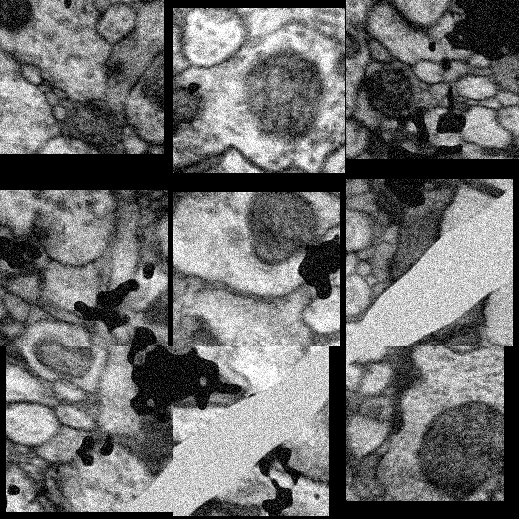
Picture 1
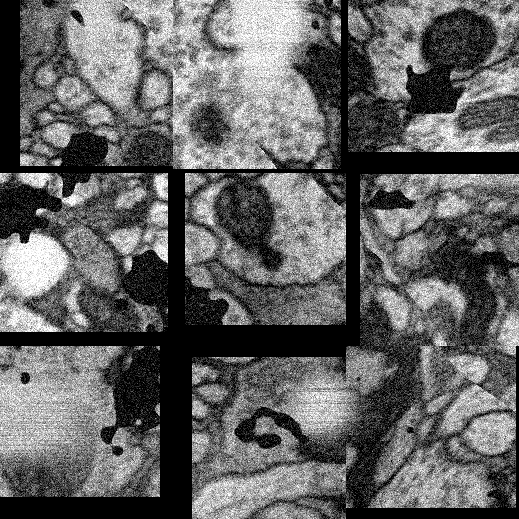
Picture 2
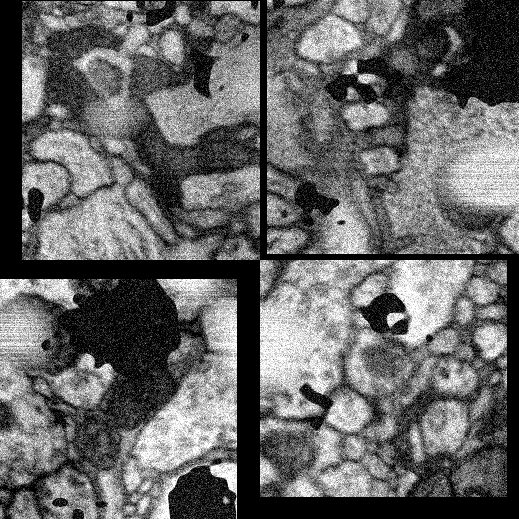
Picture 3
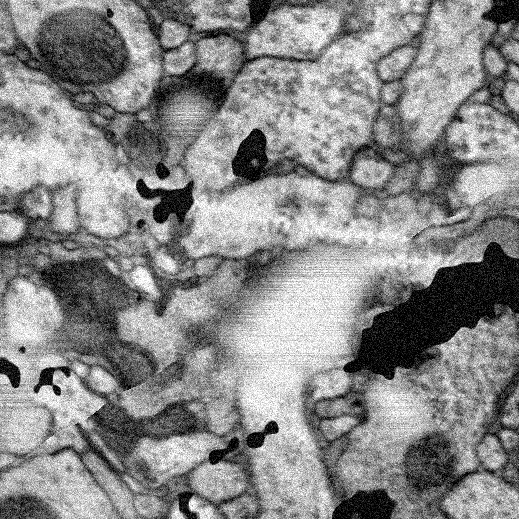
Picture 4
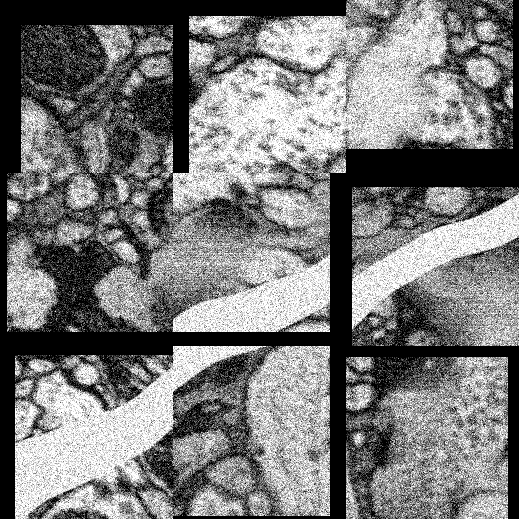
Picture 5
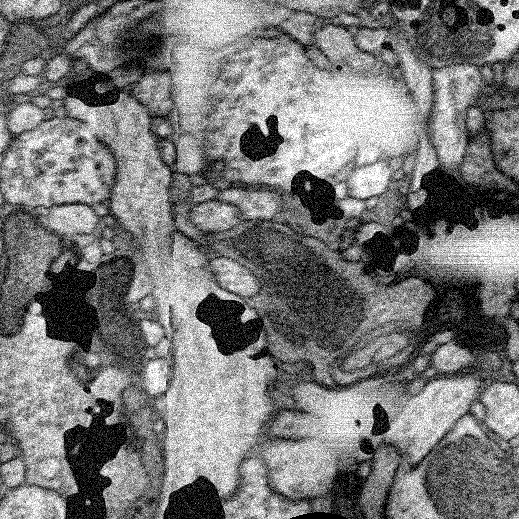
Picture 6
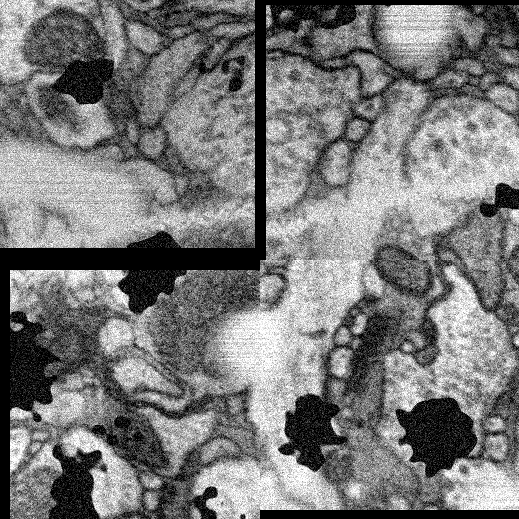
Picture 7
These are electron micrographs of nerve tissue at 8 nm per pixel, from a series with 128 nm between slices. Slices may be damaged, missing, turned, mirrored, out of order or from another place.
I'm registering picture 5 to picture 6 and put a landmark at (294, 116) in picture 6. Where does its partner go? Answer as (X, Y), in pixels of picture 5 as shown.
(228, 125)

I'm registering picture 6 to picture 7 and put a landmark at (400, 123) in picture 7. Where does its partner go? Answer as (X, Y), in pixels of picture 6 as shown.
(129, 143)

